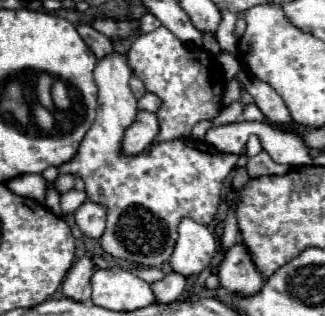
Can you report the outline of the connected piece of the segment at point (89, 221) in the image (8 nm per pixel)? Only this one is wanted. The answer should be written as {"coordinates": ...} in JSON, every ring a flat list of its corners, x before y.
{"coordinates":[[86,200,78,210,76,210,76,224,82,230,86,238,98,240,104,232,104,222,106,222,106,210,100,204,94,204]]}

